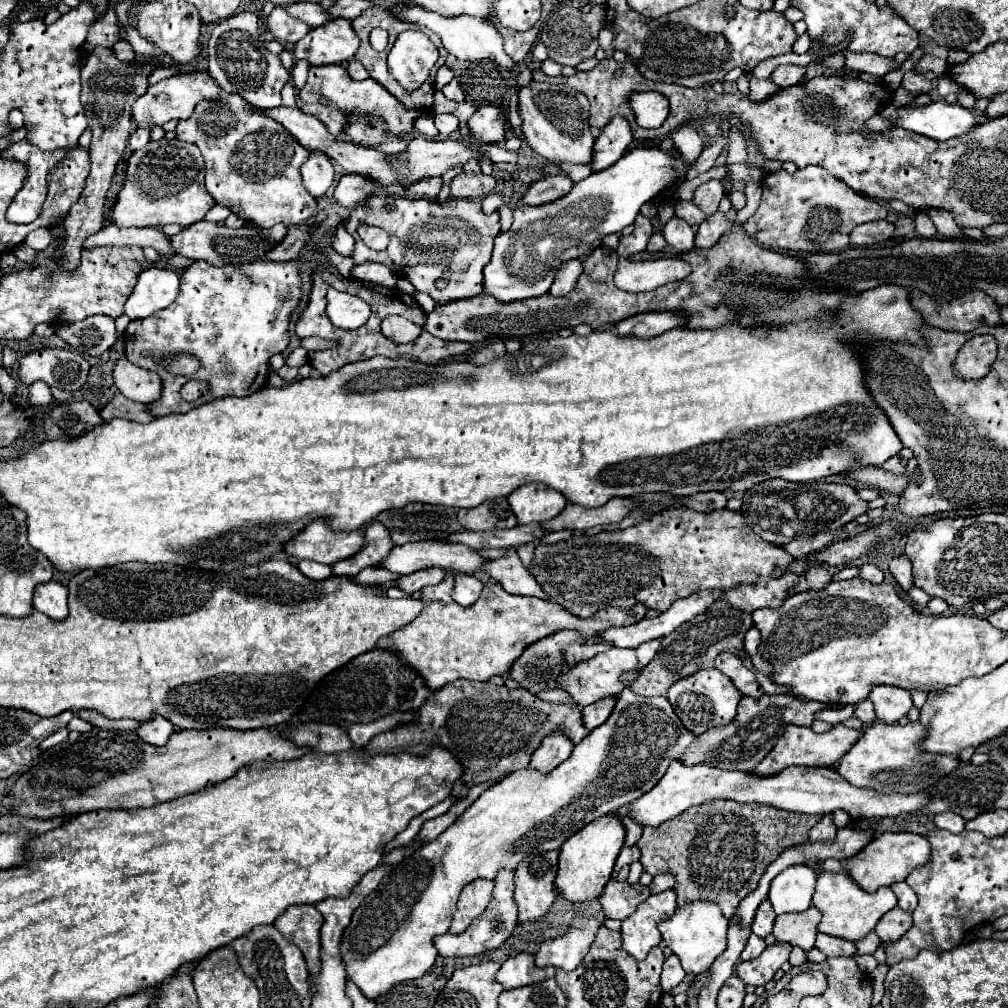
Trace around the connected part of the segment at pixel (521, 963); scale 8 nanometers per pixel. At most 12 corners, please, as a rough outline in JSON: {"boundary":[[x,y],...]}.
{"boundary":[[533,955],[507,959],[495,977],[503,989],[541,983],[555,969],[539,969]]}

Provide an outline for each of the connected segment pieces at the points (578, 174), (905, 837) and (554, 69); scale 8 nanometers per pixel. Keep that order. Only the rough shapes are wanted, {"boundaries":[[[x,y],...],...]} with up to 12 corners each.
{"boundaries":[[[559,163],[559,169],[575,183],[593,173],[589,165]],[[883,833],[847,871],[861,889],[905,881],[931,845],[915,833]],[[551,59],[541,63],[545,75],[575,75],[575,67],[559,65]]]}

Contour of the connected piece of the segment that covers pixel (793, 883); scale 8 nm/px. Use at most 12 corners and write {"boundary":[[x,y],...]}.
{"boundary":[[793,865],[771,883],[777,915],[811,907],[817,873]]}

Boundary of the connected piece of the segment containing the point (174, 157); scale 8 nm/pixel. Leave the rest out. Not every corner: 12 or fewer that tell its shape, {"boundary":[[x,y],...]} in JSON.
{"boundary":[[197,145],[131,155],[109,221],[193,225],[215,205]]}

